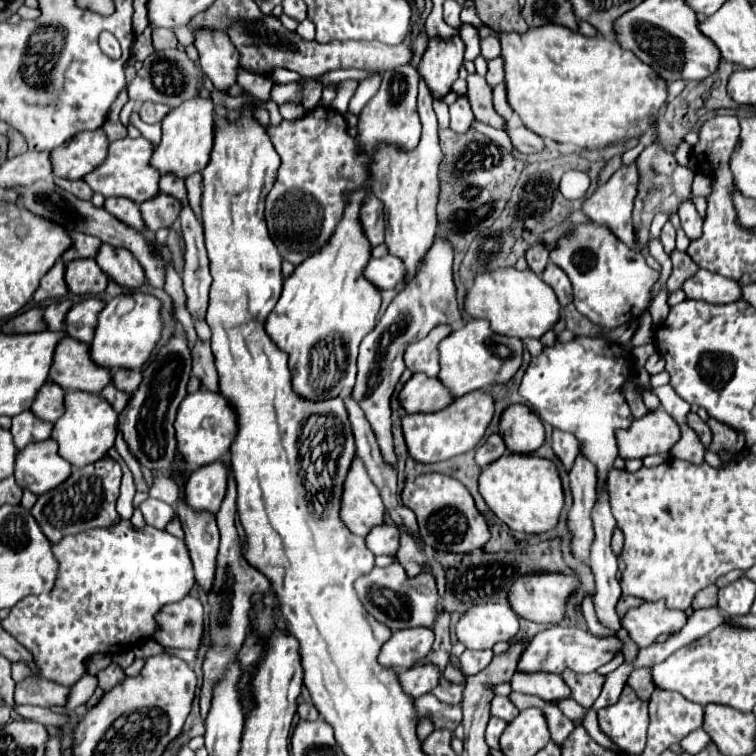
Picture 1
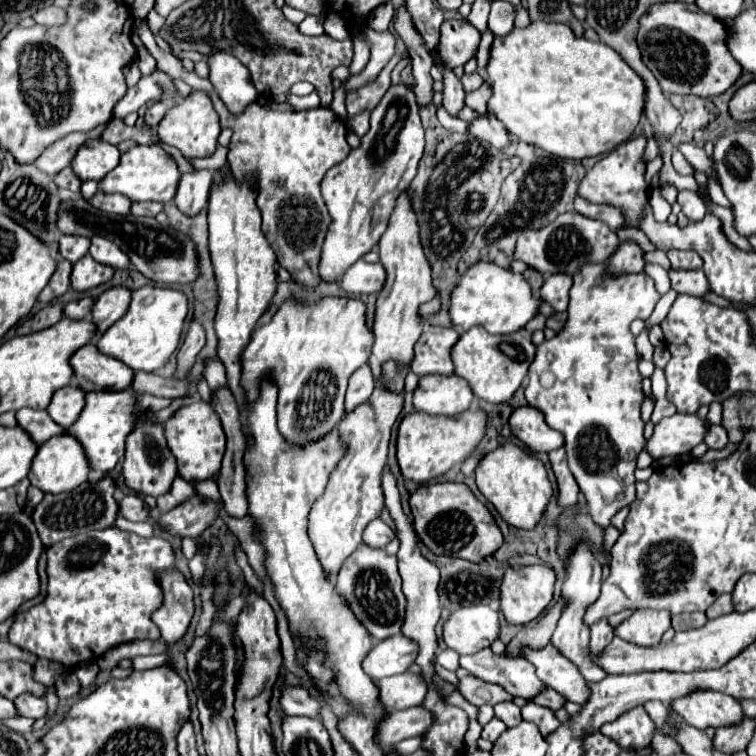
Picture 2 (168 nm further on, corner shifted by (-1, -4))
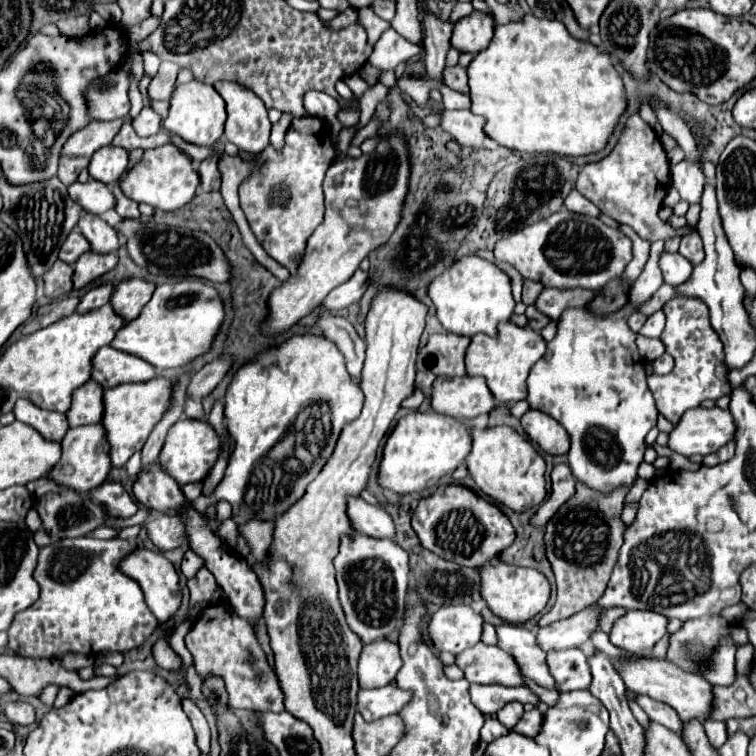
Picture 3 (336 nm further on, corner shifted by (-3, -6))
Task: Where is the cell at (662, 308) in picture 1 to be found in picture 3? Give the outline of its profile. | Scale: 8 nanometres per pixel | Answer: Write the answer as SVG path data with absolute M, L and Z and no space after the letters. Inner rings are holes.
M654 242L650 248L650 258L638 276L638 280L630 288L630 302L644 304L646 300L652 298L652 294L664 284L662 272L658 272L658 254L662 254L664 242Z

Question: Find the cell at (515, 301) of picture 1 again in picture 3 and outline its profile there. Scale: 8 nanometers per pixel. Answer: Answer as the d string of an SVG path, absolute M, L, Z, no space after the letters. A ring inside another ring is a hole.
M464 256L454 262L452 268L448 268L430 284L428 294L436 306L440 324L458 336L474 336L478 332L498 336L498 324L508 322L516 306L512 298L510 276L480 256Z

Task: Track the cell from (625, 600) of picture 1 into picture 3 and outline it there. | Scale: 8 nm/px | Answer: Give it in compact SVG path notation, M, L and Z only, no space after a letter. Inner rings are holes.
M610 608L610 610L602 612L602 616L600 616L600 630L608 634L610 628L612 628L612 624L614 624L620 616L624 616L624 614L626 614L624 608Z

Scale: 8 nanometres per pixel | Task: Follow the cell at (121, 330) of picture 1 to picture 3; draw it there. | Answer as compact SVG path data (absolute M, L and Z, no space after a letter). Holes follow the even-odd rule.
M200 278L166 282L156 286L150 302L142 308L140 316L126 322L116 332L110 346L146 360L156 370L178 368L210 350L212 338L218 332L222 318L222 300L208 282L200 282Z

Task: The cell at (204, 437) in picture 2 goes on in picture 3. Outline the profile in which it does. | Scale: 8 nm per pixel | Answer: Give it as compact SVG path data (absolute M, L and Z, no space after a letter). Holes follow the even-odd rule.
M182 418L170 428L170 432L166 436L164 448L160 452L160 464L182 486L188 482L204 480L208 476L208 472L212 470L212 466L218 462L220 452L222 452L222 438L218 436L218 432L214 430L212 424L208 424L206 420Z

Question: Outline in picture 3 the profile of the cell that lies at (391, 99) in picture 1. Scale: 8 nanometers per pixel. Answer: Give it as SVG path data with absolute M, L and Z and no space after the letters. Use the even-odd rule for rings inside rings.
M388 128L388 134L378 138L378 146L370 156L346 156L344 160L332 162L324 178L324 222L308 240L306 254L298 266L298 276L290 276L270 294L270 318L262 326L264 334L282 334L300 318L310 314L310 310L320 304L330 290L350 280L350 274L356 272L370 250L382 246L394 234L398 218L402 218L402 200L406 200L408 182L410 144L402 130Z

